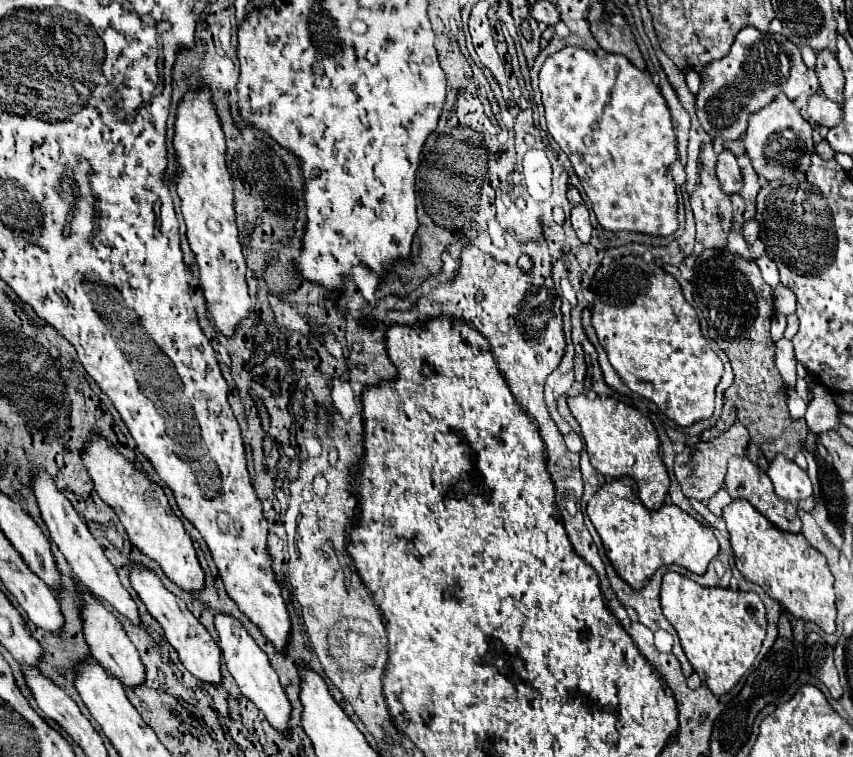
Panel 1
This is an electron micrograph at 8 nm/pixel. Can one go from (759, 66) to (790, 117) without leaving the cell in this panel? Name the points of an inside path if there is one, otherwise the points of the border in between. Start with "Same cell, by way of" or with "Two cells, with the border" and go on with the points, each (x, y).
Two cells, with the border (742, 139), (746, 133), (748, 118), (752, 112), (770, 104), (771, 99), (774, 99), (779, 93), (784, 93), (790, 100), (794, 101)

